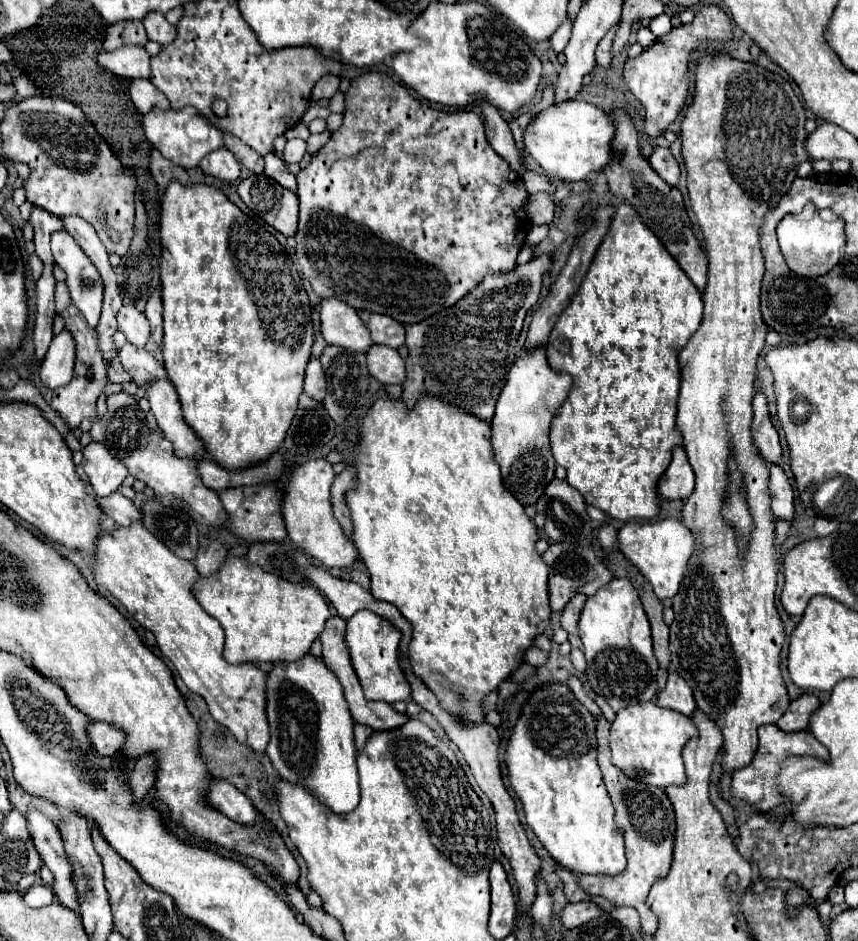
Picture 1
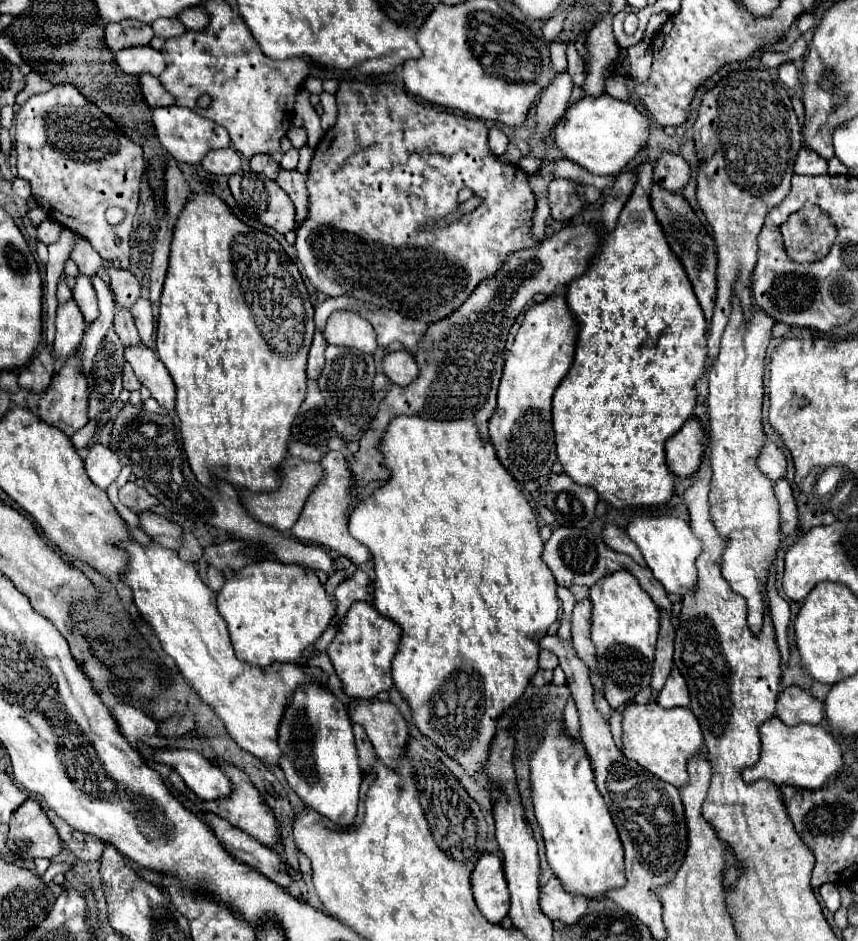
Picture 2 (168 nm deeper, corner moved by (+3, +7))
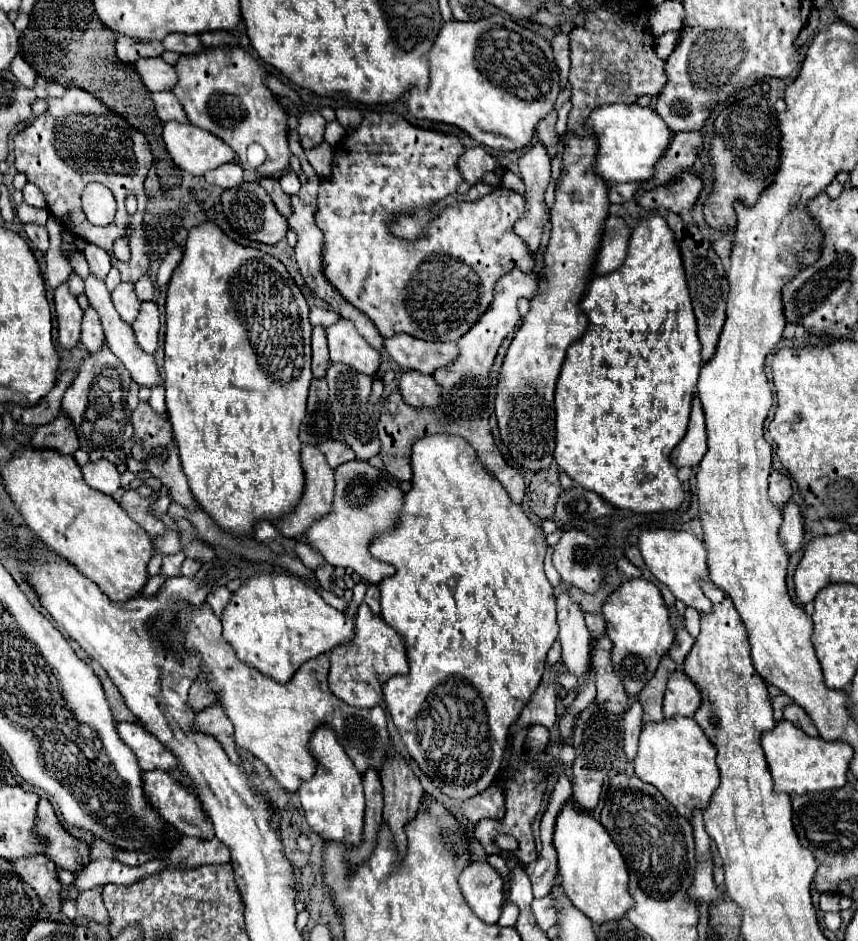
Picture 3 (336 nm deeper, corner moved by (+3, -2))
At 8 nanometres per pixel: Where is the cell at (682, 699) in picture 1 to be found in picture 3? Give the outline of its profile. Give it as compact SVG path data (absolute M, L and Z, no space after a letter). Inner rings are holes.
M677 669L671 675L665 691L665 701L663 701L665 719L671 719L675 715L693 717L699 707L701 707L699 687L685 675L685 671Z

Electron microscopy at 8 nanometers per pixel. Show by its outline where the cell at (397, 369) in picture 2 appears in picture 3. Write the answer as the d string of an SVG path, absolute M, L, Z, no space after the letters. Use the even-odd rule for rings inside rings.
M417 371L403 373L399 379L399 389L407 405L423 409L423 407L439 407L441 405L441 385L431 375L423 375Z

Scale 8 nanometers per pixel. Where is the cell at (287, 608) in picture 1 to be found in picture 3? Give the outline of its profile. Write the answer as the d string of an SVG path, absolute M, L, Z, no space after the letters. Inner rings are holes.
M261 573L249 581L243 581L243 585L233 593L229 605L225 607L221 621L225 641L235 649L237 657L279 683L287 683L305 661L319 657L321 653L329 653L339 645L347 645L355 637L353 619L347 613L327 605L313 587L289 573Z

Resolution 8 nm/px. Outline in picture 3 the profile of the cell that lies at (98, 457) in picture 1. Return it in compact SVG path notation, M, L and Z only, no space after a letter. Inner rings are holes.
M99 459L97 463L87 463L83 467L83 477L89 487L101 491L105 495L113 495L119 489L119 475L113 463L107 459Z

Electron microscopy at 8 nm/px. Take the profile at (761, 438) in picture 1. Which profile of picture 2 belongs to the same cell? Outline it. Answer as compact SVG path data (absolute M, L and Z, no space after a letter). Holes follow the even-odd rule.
M771 438L765 440L763 450L761 450L759 458L757 458L757 466L761 468L761 472L763 472L769 480L773 480L773 478L783 478L787 460L785 460L783 450L781 450Z

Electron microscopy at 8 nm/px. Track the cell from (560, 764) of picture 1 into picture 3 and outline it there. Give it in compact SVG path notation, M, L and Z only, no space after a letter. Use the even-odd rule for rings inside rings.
M569 801L557 817L553 843L559 855L559 881L571 903L597 925L625 917L635 905L629 895L629 873L605 827L593 815L579 815Z

